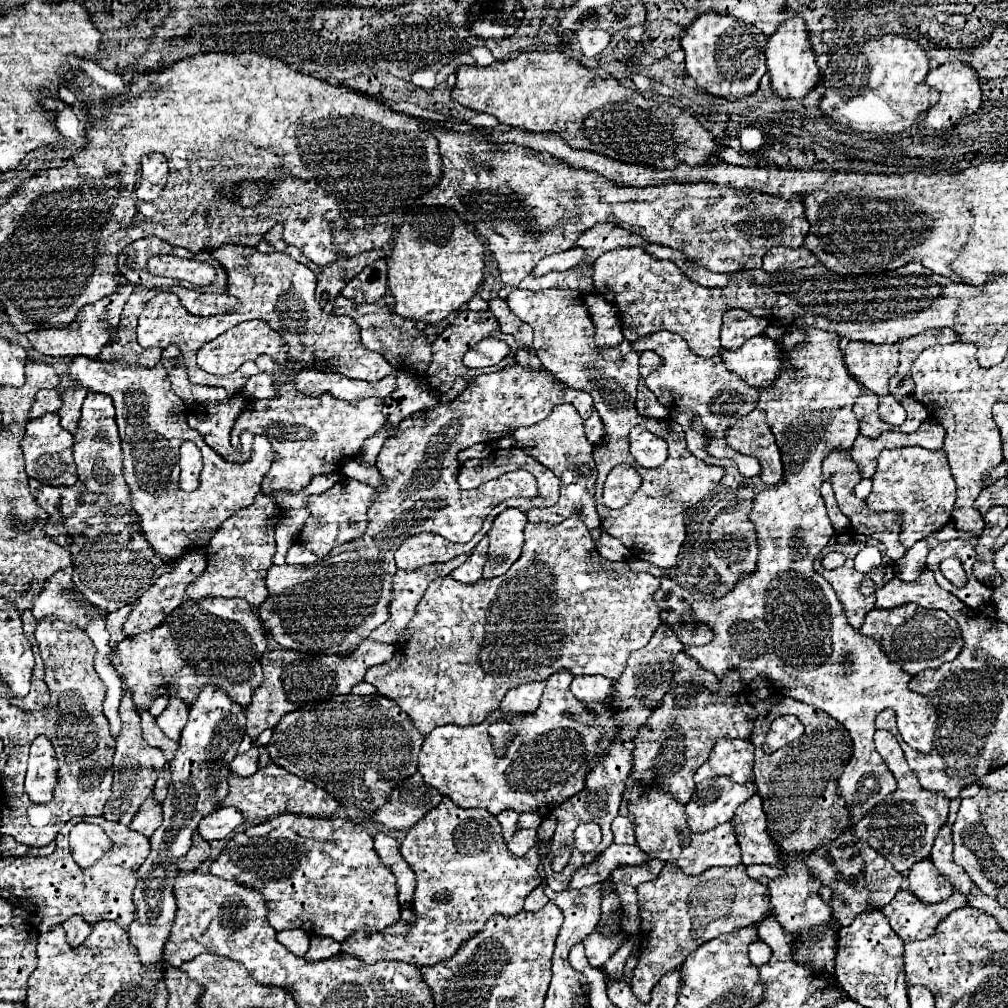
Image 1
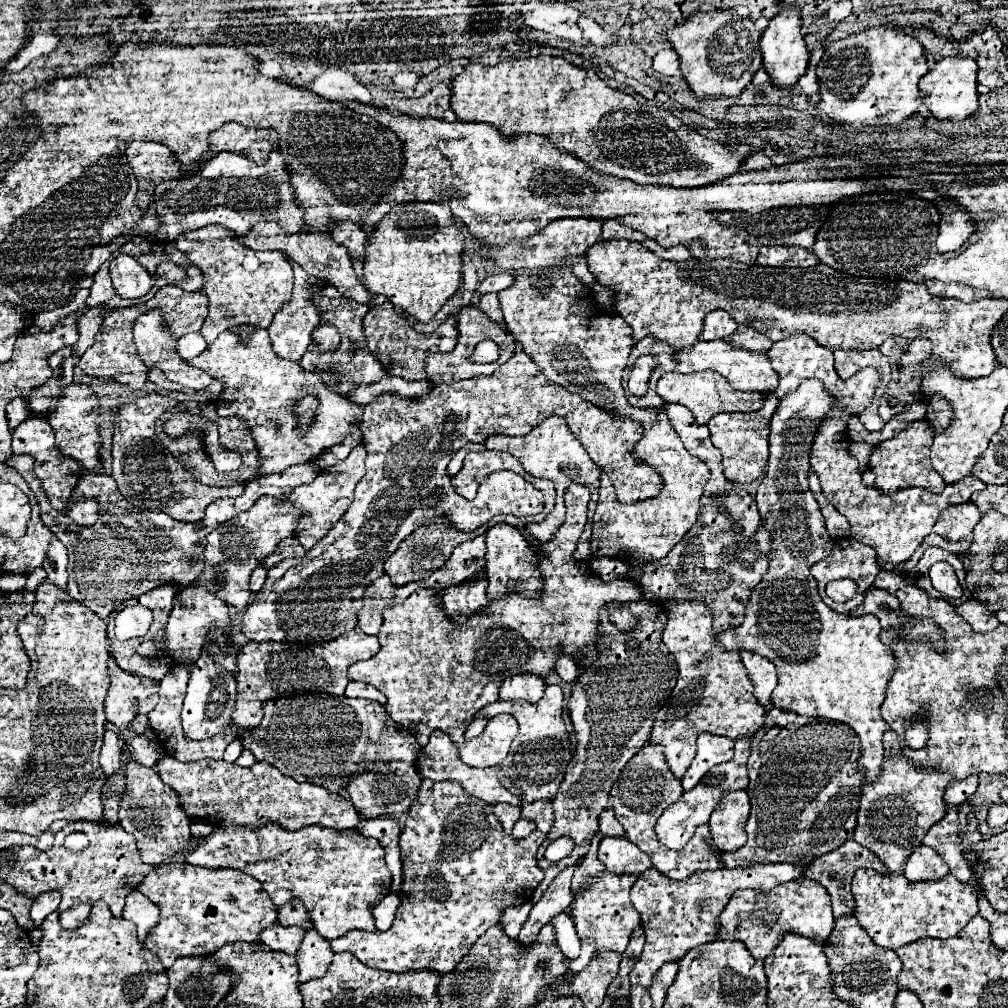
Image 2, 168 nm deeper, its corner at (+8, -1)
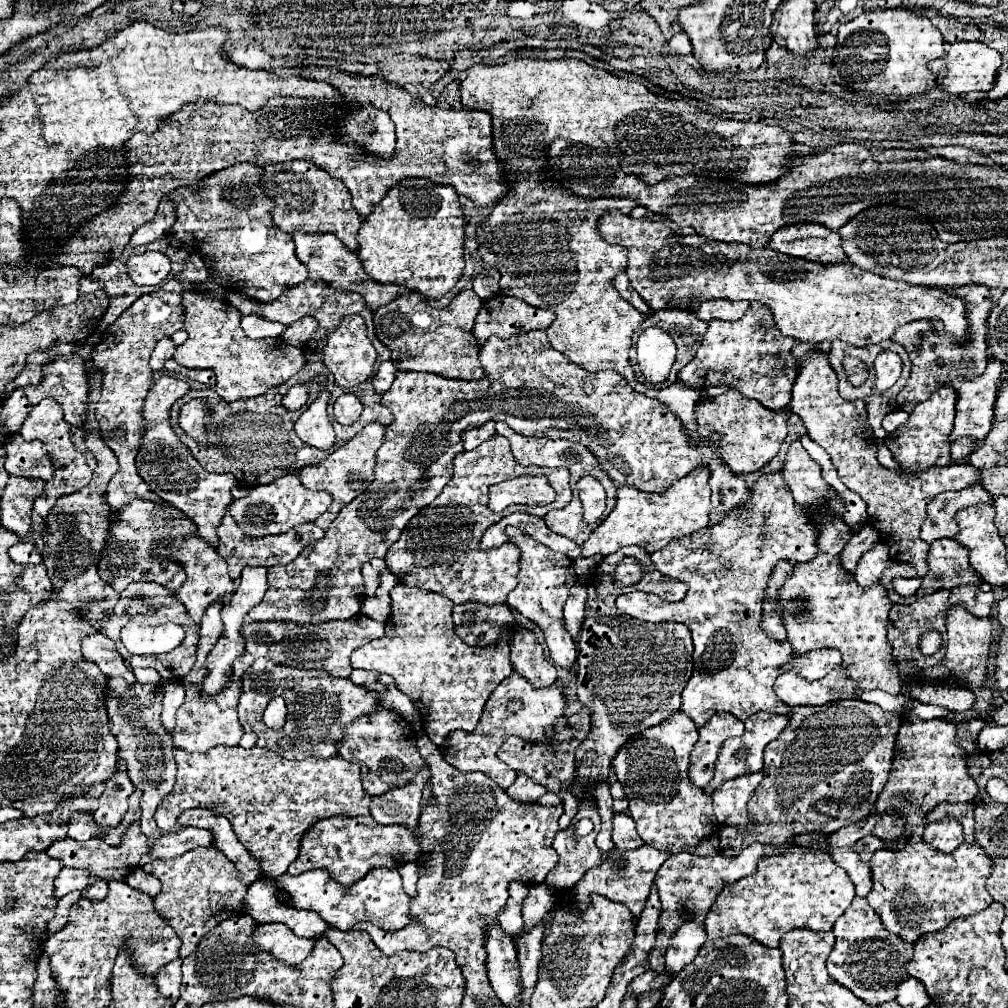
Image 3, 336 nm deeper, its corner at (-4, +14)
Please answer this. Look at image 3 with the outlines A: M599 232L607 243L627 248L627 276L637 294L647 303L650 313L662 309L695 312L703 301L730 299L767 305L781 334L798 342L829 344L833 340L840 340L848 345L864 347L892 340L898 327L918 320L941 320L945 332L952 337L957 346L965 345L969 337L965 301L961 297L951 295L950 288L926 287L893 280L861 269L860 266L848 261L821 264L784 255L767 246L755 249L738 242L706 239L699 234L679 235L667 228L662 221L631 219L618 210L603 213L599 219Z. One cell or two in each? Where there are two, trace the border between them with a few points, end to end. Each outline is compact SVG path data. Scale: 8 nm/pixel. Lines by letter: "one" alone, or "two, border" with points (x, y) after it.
A: one

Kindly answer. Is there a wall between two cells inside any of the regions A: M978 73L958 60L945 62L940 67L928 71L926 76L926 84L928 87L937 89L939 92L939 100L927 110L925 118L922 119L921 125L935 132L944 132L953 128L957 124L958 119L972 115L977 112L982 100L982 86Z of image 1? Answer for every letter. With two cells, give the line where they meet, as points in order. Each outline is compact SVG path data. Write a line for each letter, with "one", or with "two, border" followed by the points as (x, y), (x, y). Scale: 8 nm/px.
A: one

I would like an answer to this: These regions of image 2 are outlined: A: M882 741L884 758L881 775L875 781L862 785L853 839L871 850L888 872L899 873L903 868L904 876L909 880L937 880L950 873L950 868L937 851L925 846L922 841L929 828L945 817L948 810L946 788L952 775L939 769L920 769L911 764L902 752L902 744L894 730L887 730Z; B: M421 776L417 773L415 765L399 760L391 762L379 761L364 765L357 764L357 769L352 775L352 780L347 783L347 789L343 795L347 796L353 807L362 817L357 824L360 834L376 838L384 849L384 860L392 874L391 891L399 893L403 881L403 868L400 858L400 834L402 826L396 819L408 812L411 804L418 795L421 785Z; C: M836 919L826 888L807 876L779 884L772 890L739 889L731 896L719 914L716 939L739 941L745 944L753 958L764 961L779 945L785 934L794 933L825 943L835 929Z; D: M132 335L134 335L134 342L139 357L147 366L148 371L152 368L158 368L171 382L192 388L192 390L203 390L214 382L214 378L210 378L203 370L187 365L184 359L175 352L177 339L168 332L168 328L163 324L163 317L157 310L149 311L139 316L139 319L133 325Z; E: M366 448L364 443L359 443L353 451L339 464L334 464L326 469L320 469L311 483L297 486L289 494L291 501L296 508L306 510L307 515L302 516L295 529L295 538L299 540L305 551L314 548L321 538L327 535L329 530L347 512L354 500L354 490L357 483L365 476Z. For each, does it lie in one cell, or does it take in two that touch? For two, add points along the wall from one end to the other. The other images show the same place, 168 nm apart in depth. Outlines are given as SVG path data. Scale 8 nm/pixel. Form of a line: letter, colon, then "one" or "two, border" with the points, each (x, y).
A: two, border (921, 842), (907, 857), (903, 867)
B: two, border (396, 817), (380, 815), (378, 817), (362, 819)
C: one
D: one
E: one

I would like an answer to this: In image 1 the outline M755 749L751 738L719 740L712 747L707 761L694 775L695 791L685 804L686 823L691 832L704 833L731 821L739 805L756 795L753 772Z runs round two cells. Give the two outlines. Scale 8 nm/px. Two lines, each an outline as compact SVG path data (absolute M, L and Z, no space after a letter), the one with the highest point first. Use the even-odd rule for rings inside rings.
M751 738L719 740L707 761L697 769L695 784L720 777L731 778L737 784L754 782L755 749Z
M731 778L707 779L696 784L691 800L685 804L688 829L704 833L731 821L735 810L756 795L755 782L737 784Z

